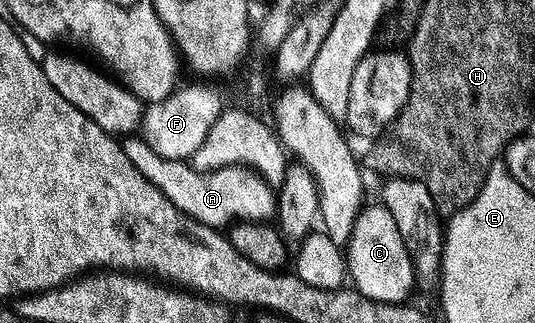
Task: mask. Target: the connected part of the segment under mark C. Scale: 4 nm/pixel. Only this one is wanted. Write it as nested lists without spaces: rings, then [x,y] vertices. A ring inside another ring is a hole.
[[[366,207],[355,220],[354,232],[347,243],[347,263],[354,289],[370,301],[402,304],[416,291],[414,255],[405,246],[393,214],[385,207]]]

